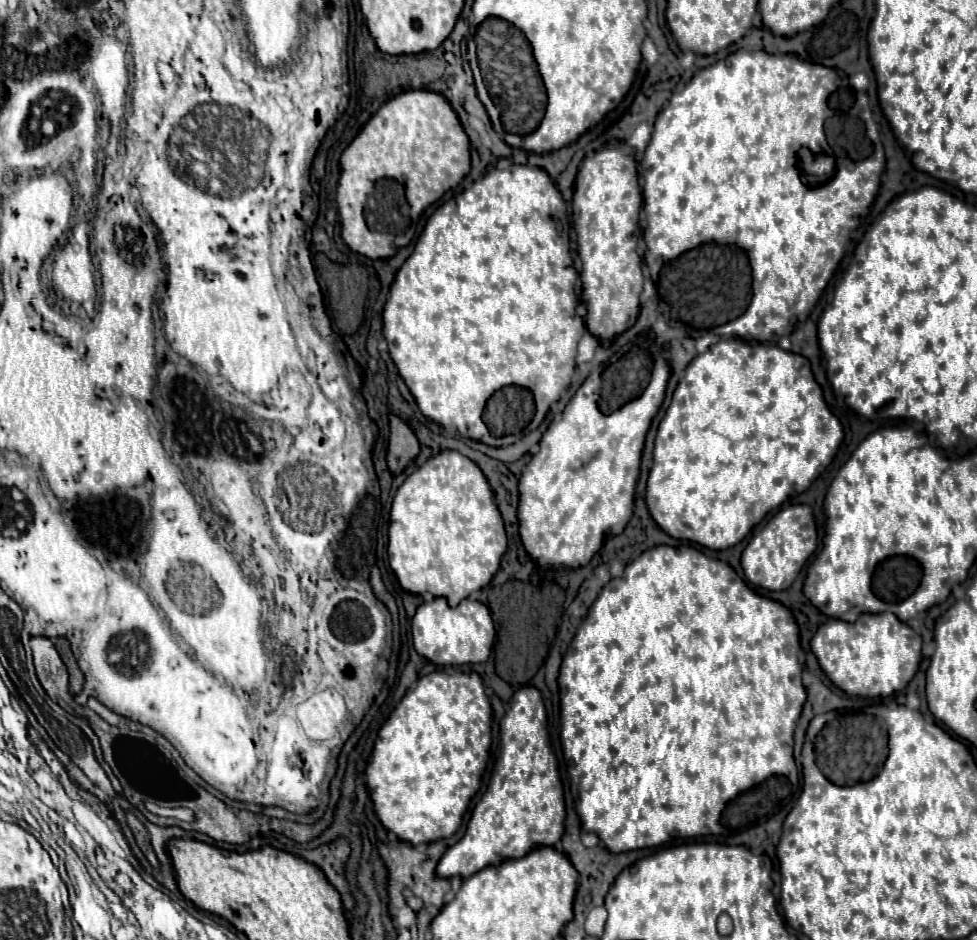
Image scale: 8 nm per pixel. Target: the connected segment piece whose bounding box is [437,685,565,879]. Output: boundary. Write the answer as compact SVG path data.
M531 685L521 687L521 691L515 691L511 705L505 717L501 719L501 757L495 765L495 773L489 781L485 795L473 809L473 817L467 825L467 833L459 843L447 849L441 863L437 865L437 875L445 879L455 875L469 877L487 865L497 865L513 857L523 857L535 845L555 845L561 839L565 831L563 829L565 797L563 797L563 783L559 779L557 757L549 745L545 723L547 723L547 709L541 691Z

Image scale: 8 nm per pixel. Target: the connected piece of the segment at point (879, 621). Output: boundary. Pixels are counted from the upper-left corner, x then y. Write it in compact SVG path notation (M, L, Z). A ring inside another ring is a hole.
M891 611L875 613L875 615L865 613L865 615L859 615L857 621L853 621L853 623L847 623L841 619L831 619L831 621L823 623L817 629L815 637L811 639L811 649L817 655L819 665L827 673L827 677L845 693L859 695L859 697L887 697L887 695L903 689L919 669L921 645L923 645L921 635L915 633L907 623L899 621Z

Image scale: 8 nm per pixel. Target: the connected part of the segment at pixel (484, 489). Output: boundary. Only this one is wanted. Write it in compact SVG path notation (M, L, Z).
M441 451L415 469L397 489L391 505L389 525L389 565L395 571L401 587L409 593L433 593L445 597L451 607L469 597L473 591L483 589L497 573L503 553L507 551L507 533L501 511L495 503L493 489L469 457L459 451Z

